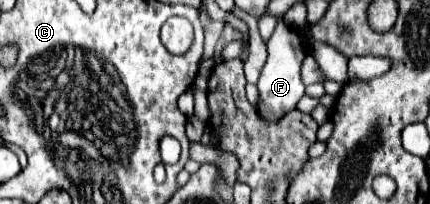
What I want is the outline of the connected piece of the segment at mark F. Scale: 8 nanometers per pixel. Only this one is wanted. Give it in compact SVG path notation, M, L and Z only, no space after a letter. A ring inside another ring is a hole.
M277 19L277 27L267 41L267 51L269 51L269 57L257 83L257 89L259 89L257 115L263 121L273 123L273 121L279 121L287 111L293 111L299 99L305 95L305 85L301 81L301 65L303 65L303 59L309 55L309 47L305 37L301 37L297 31L285 25L283 19Z

